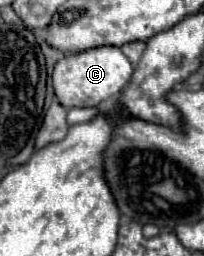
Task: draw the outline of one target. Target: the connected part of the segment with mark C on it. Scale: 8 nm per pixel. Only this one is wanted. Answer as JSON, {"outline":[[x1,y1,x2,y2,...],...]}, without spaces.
{"outline":[[100,46,78,54,64,56,56,66,52,74,52,86,58,102,64,108,96,108,102,102,112,100,116,94,122,92,122,88,128,84,132,76,132,64,116,46]]}

